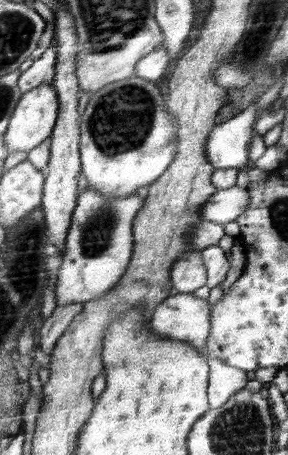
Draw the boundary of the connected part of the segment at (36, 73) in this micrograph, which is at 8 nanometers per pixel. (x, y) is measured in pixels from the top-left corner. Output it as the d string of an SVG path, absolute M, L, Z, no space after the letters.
M52 44L47 51L21 76L21 89L24 93L42 86L54 85L57 76L58 49Z

